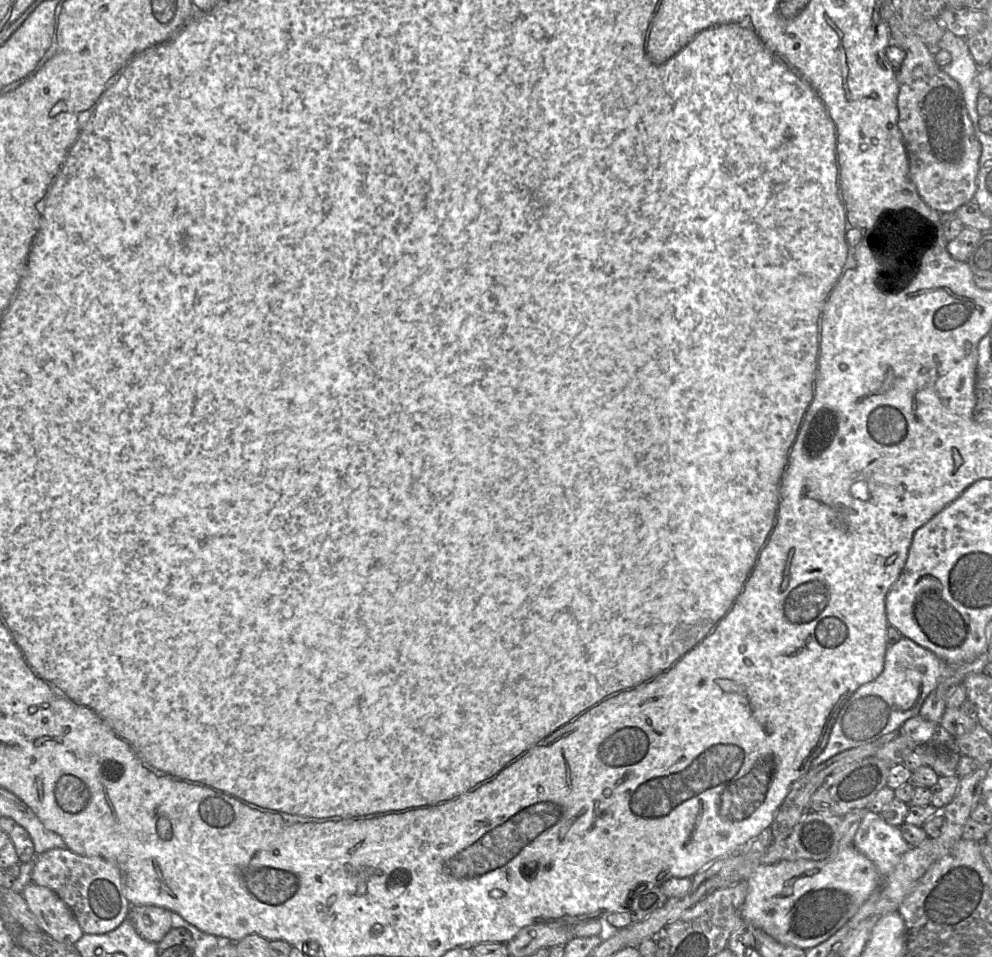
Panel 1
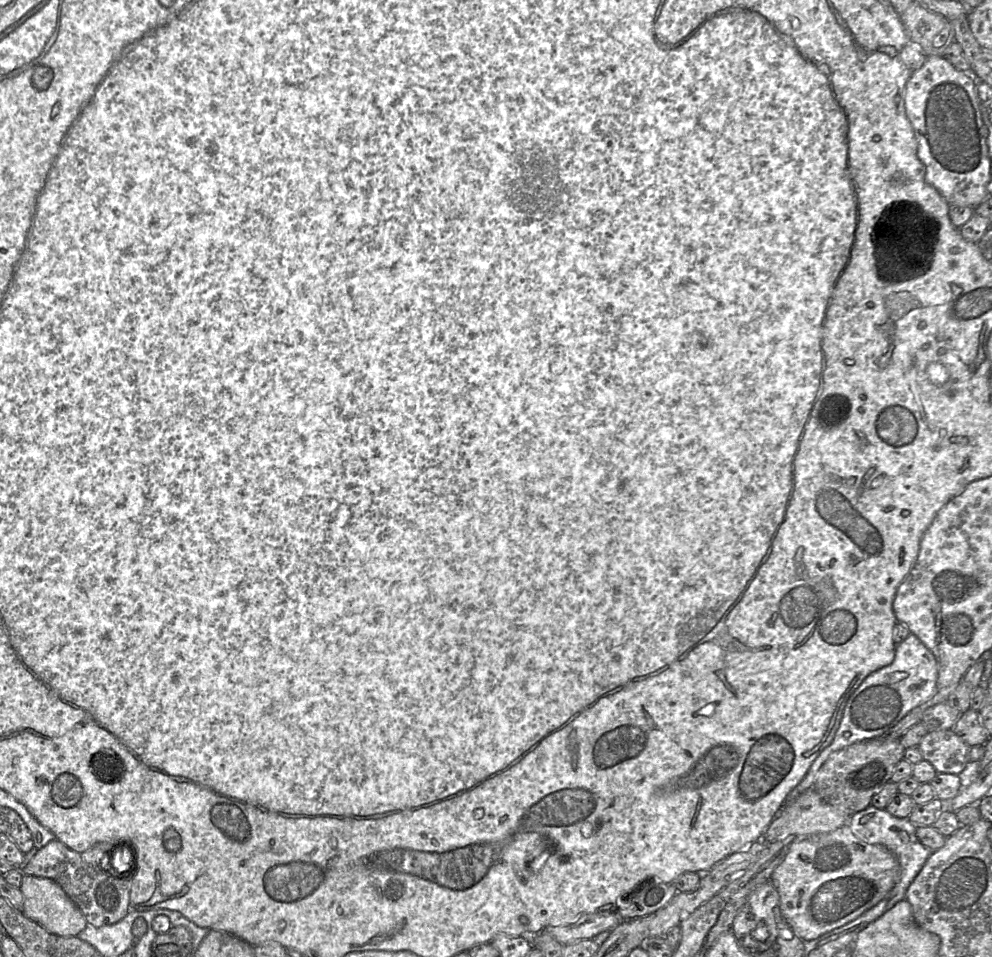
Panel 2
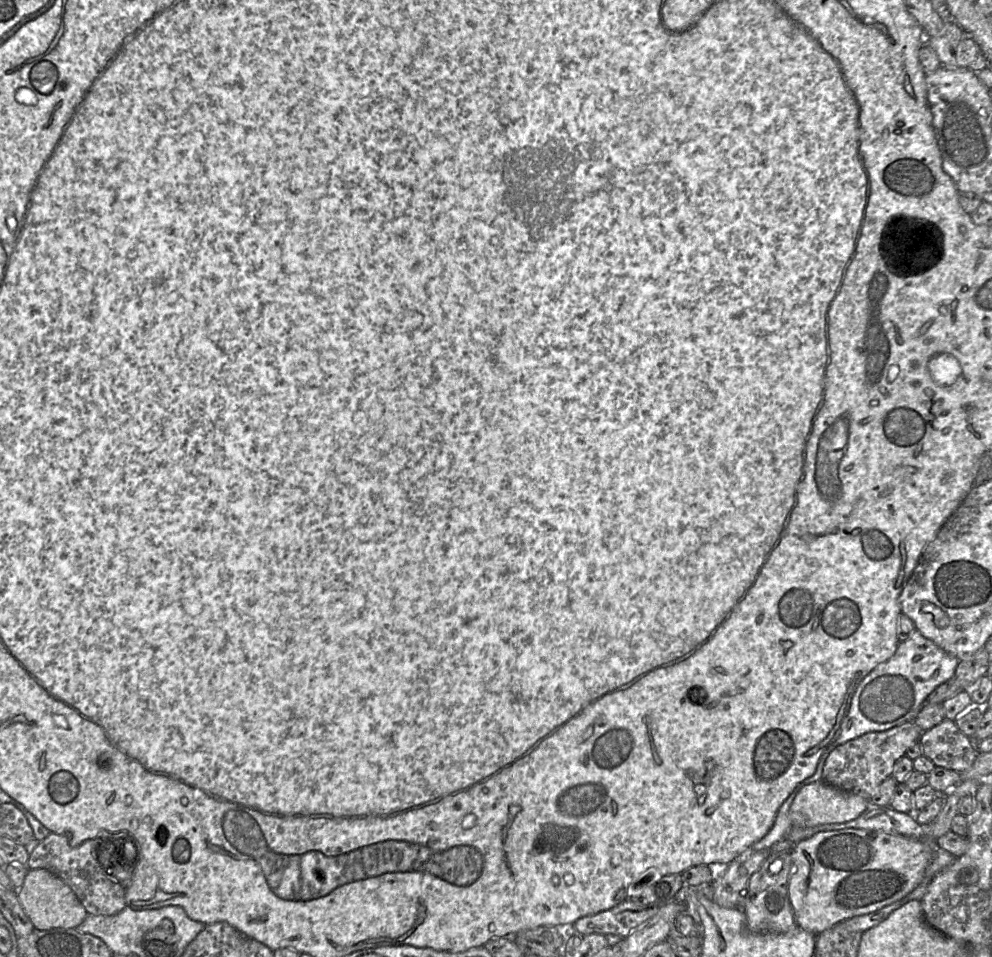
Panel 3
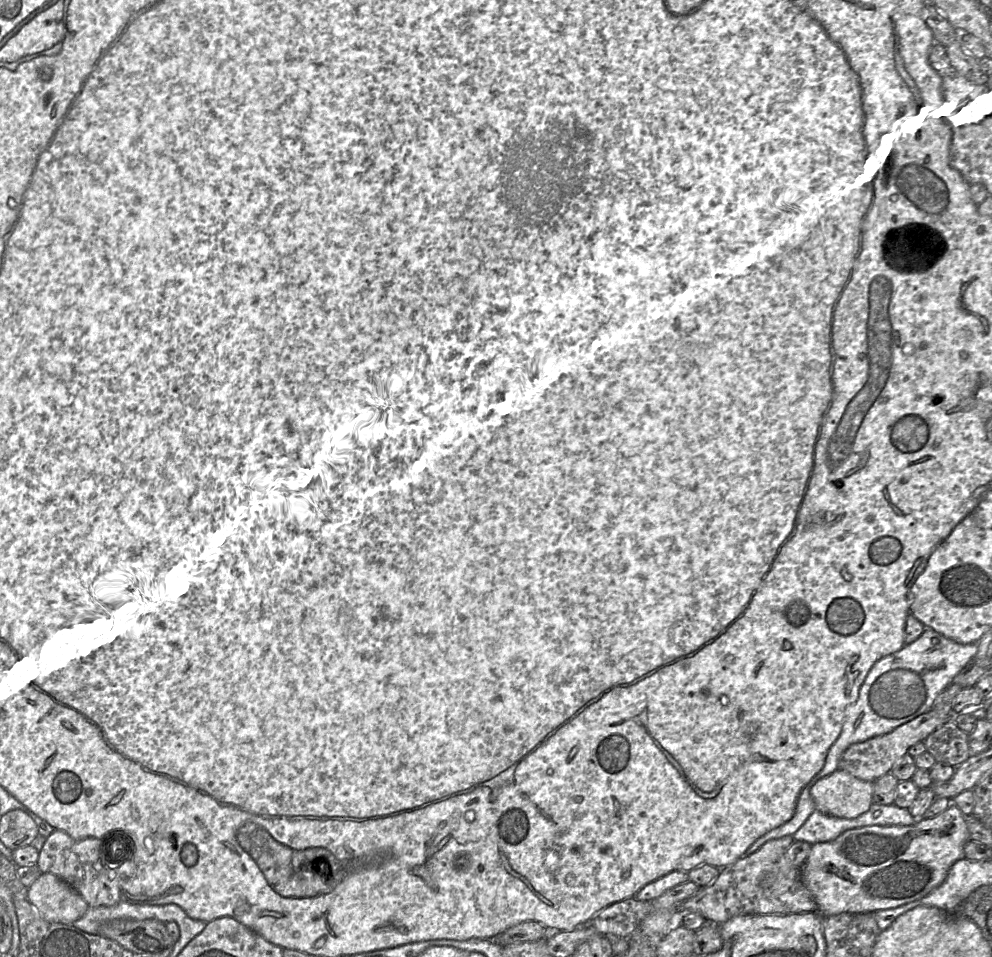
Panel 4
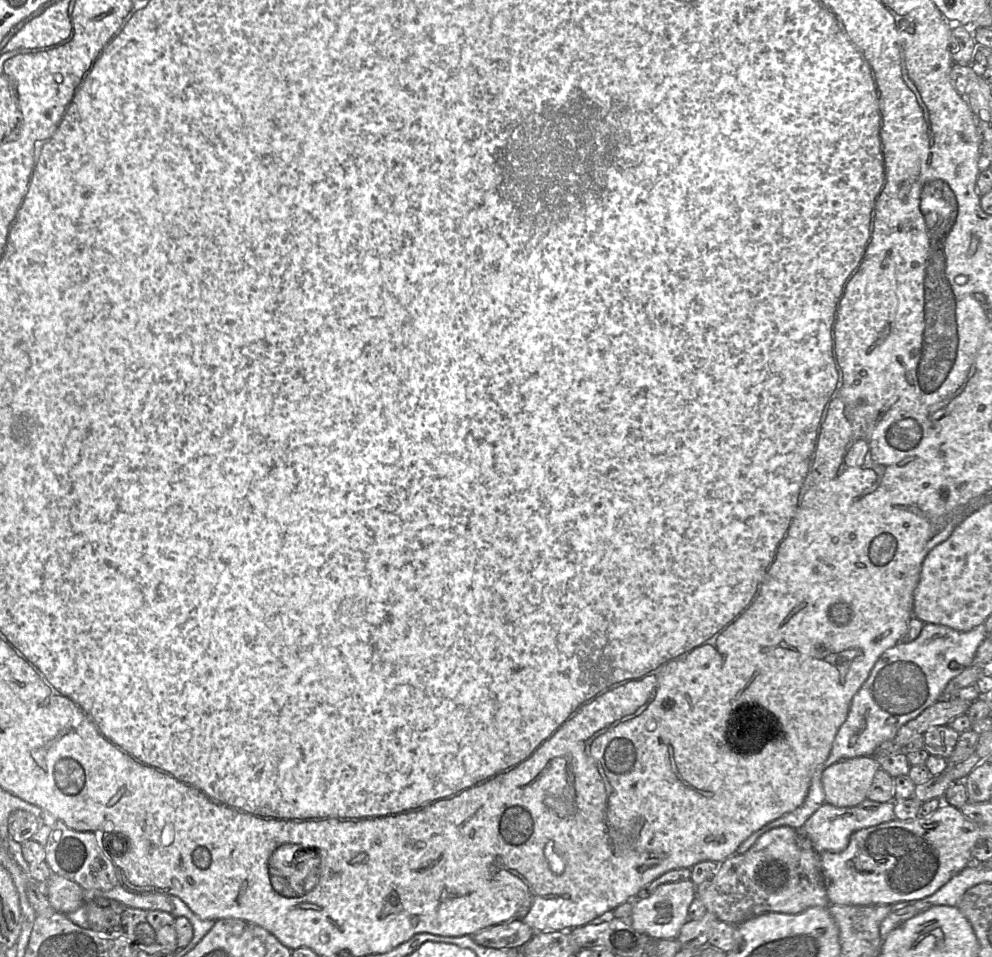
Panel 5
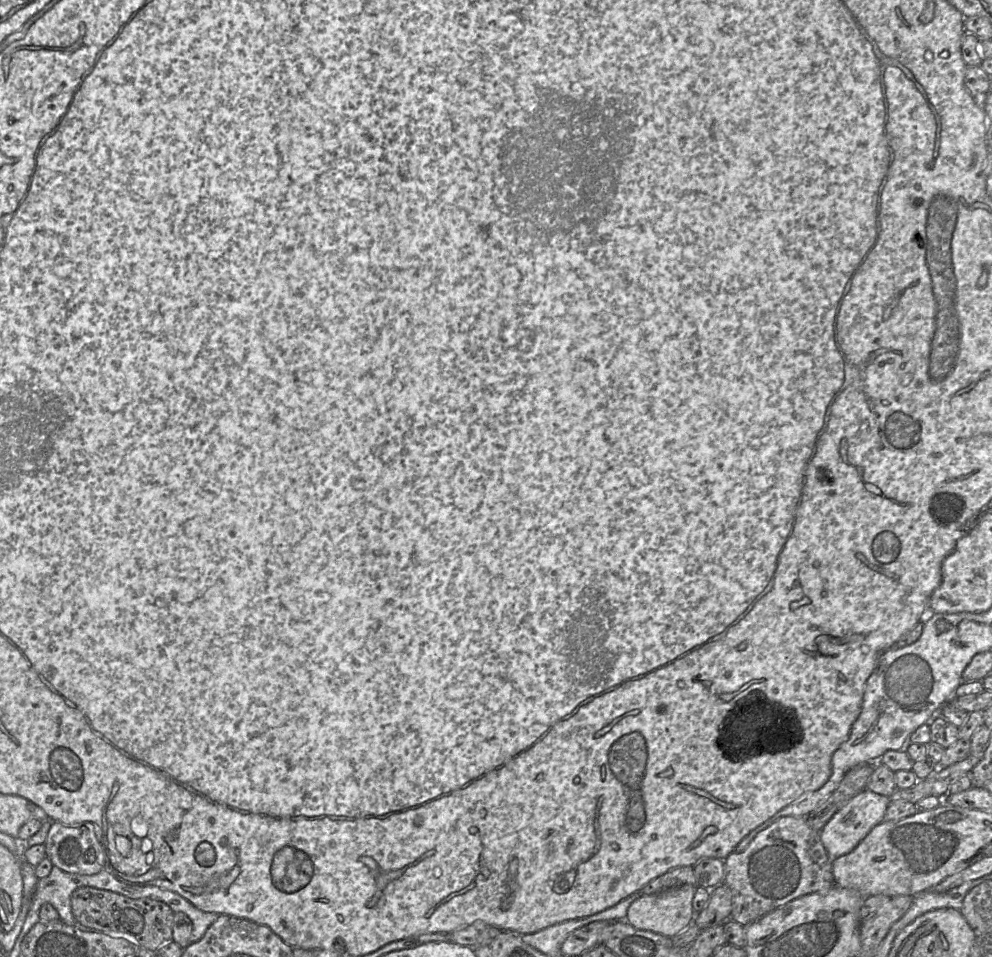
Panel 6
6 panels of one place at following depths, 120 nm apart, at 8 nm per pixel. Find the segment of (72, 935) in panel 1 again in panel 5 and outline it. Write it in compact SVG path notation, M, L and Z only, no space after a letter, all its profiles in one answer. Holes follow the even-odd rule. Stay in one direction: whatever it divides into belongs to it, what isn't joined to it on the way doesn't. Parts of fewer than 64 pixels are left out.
M52 873L46 883L47 897L54 911L68 914L84 903L84 889L72 880Z

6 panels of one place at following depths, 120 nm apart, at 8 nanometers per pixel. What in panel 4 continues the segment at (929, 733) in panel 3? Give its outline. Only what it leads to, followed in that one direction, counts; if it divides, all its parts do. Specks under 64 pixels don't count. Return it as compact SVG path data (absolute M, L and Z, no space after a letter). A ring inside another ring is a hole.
M951 717L922 742L926 752L940 763L957 767L970 757L968 734Z

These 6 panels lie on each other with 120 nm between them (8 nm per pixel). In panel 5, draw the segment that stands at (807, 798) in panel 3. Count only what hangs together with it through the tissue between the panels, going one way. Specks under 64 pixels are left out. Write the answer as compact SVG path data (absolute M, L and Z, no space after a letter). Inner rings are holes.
M874 756L844 759L827 767L821 775L825 802L835 807L853 807L865 799L874 775L880 769Z

